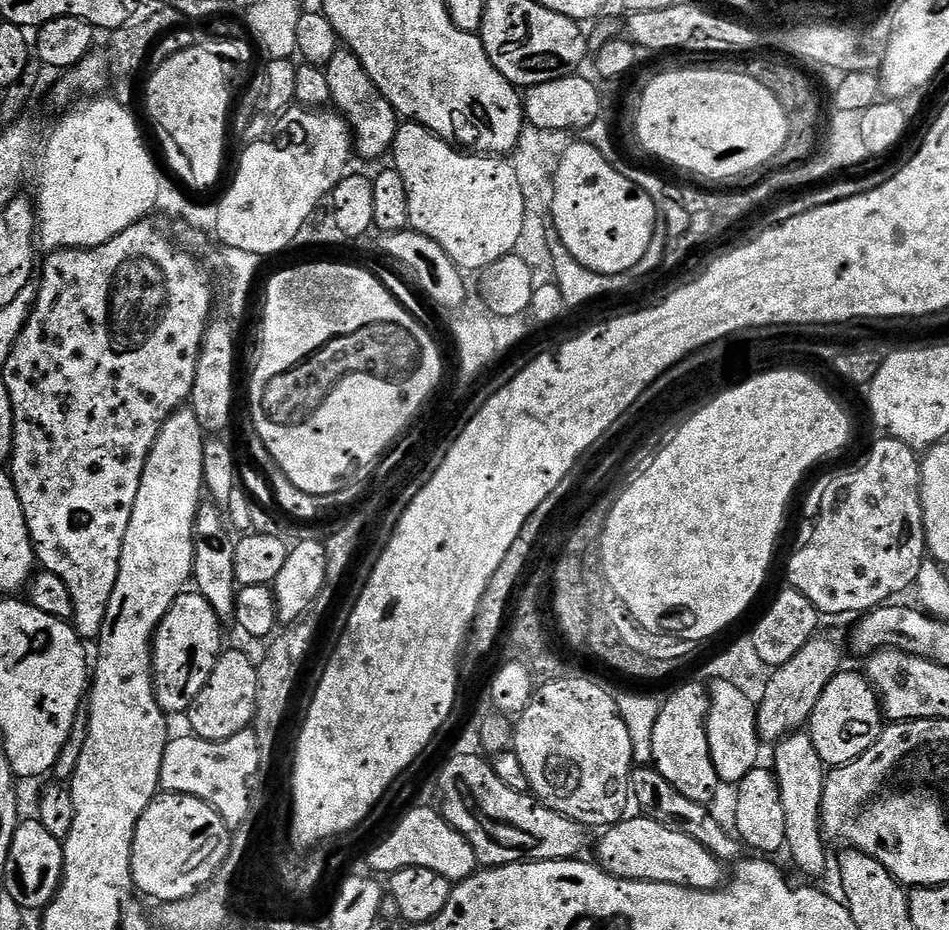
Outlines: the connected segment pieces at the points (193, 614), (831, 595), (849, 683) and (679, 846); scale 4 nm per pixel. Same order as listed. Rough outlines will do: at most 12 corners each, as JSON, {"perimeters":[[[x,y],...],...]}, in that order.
{"perimeters":[[[195,590],[152,637],[152,689],[187,713],[222,651],[222,621]],[[880,439],[820,492],[787,583],[863,614],[926,561],[921,457]],[[841,670],[806,731],[824,765],[857,760],[882,731],[875,688]],[[639,814],[611,825],[595,863],[620,880],[713,891],[706,846]]]}

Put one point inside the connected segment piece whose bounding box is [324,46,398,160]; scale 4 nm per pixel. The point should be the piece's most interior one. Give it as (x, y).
(372, 122)

